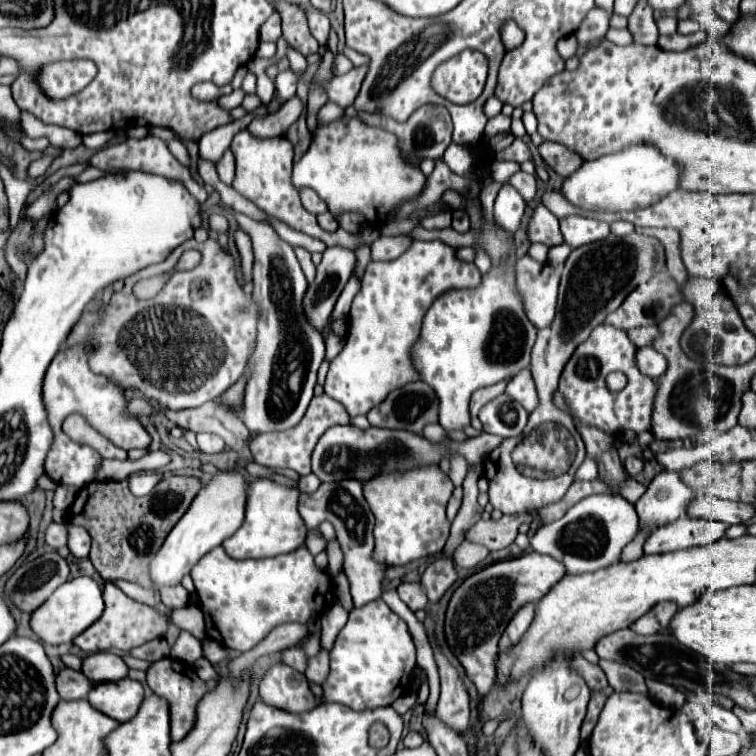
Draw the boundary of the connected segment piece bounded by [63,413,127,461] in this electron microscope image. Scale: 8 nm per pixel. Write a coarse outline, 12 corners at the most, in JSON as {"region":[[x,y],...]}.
{"region":[[69,415],[63,431],[97,449],[105,459],[127,459],[83,415]]}

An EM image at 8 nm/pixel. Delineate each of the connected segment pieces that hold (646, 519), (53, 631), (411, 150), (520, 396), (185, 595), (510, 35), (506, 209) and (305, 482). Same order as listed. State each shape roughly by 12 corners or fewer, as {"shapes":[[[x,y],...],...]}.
{"shapes":[[[661,471],[635,503],[639,531],[685,517],[699,493]],[[93,577],[59,585],[31,629],[45,643],[71,643],[105,605]],[[423,105],[405,123],[363,115],[369,127],[397,135],[407,163],[439,159],[451,143],[451,115]],[[521,371],[505,393],[519,401],[529,413],[539,401],[531,373]],[[179,584],[161,591],[171,609],[188,605],[189,593]],[[515,21],[503,23],[501,41],[507,51],[519,47],[525,39]],[[511,185],[495,199],[495,221],[511,235],[527,203]],[[313,473],[299,479],[299,491],[315,491],[321,481]]]}

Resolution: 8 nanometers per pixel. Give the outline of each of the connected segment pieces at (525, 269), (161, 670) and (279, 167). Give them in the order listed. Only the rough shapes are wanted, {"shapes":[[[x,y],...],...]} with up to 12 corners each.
{"shapes":[[[529,255],[517,261],[527,317],[543,329],[555,317],[561,273]],[[165,657],[147,685],[171,703],[171,741],[189,735],[209,693],[195,667]],[[235,135],[232,187],[267,215],[329,247],[359,249],[379,231],[327,233],[291,187],[285,137]]]}

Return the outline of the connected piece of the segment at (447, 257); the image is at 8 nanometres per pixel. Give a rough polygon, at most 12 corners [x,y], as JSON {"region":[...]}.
{"region":[[441,241],[369,263],[325,393],[365,415],[417,381],[411,347],[481,273]]}

